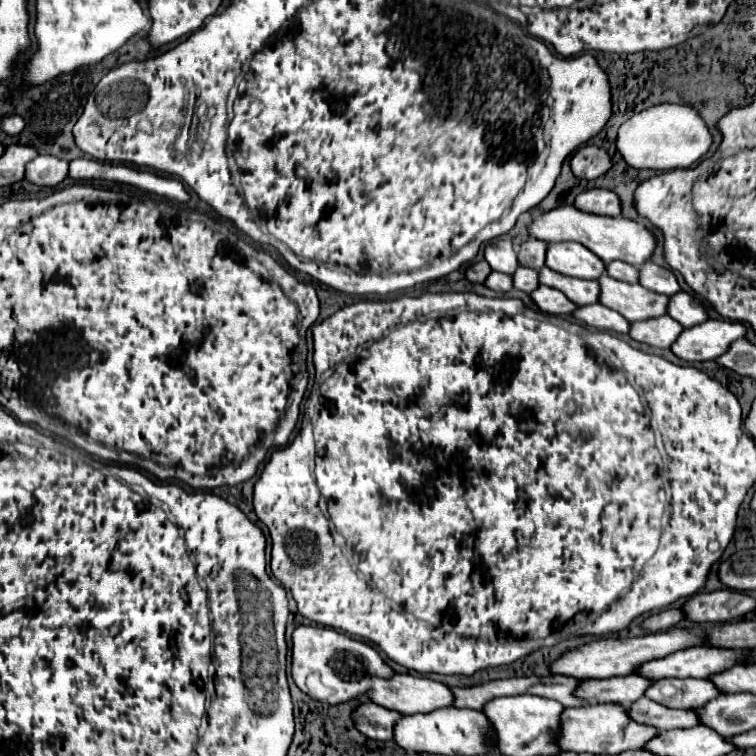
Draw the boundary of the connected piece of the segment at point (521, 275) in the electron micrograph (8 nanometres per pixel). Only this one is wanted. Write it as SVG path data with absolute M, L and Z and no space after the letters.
M518 267L512 277L514 277L514 287L524 291L524 293L532 293L532 291L536 291L540 287L540 279L538 279L538 271L536 269Z

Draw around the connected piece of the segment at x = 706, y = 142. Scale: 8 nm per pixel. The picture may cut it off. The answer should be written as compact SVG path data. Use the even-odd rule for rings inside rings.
M662 103L644 109L632 119L628 119L618 129L616 145L630 167L672 171L672 169L688 169L696 165L710 151L712 141L714 137L698 111L694 111L688 105Z

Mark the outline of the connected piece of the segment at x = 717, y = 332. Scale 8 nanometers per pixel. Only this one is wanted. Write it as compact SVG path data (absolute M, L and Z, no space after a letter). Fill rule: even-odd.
M708 319L700 325L684 329L672 351L684 361L712 361L724 355L732 341L744 339L746 327L738 321Z

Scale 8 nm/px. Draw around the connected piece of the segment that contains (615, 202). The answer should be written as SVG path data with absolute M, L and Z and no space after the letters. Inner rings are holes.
M590 189L590 191L584 191L584 193L580 193L576 197L574 205L580 211L594 213L594 215L602 215L602 211L618 211L618 215L622 213L620 197L614 191L608 191L608 189Z

